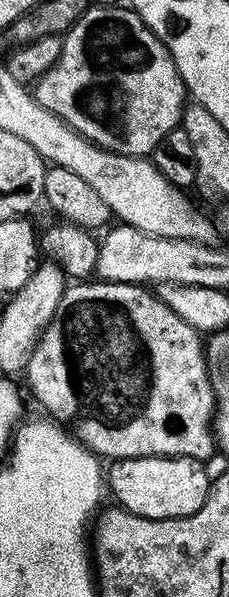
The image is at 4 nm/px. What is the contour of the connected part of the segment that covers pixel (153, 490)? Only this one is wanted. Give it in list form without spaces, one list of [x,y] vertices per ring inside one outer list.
[[[137,456],[131,460],[116,460],[108,468],[108,488],[114,491],[119,505],[127,512],[143,516],[149,520],[167,520],[191,516],[204,506],[206,497],[210,495],[212,483],[211,473],[206,473],[207,465],[200,460],[193,460],[187,456]]]

